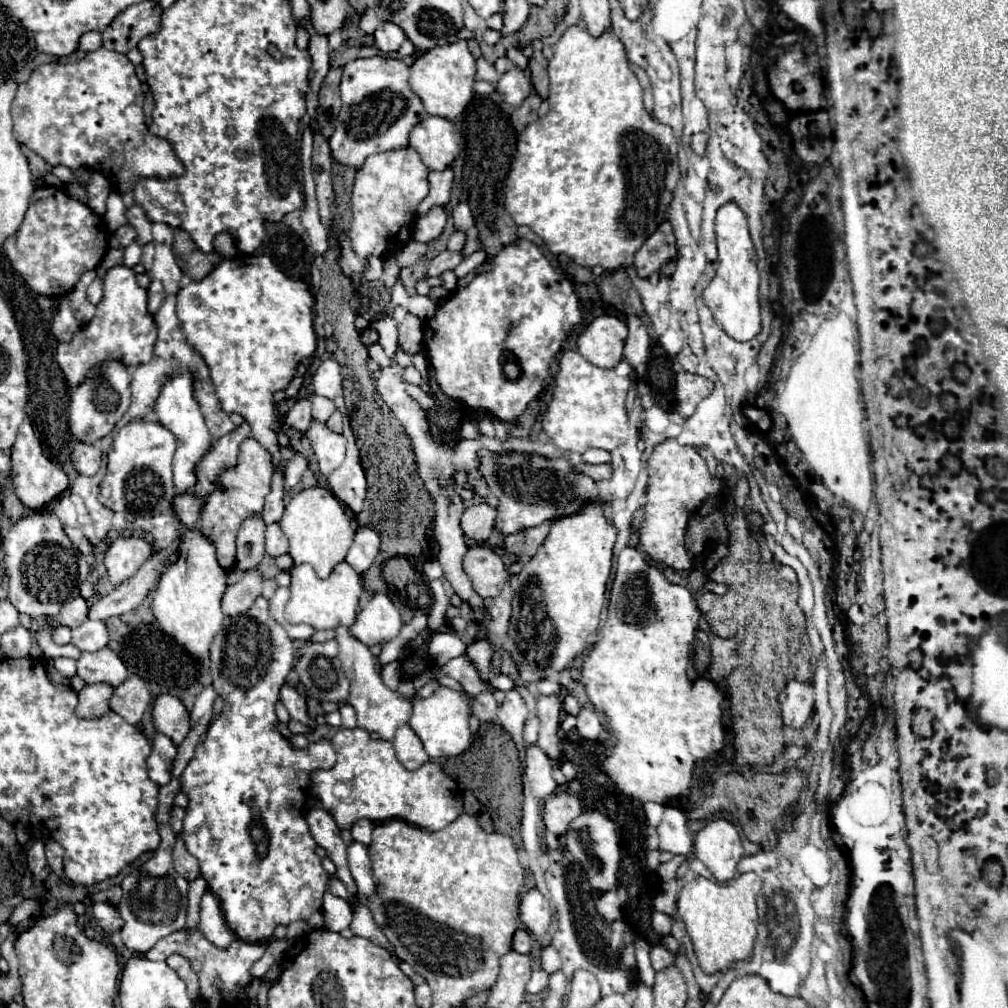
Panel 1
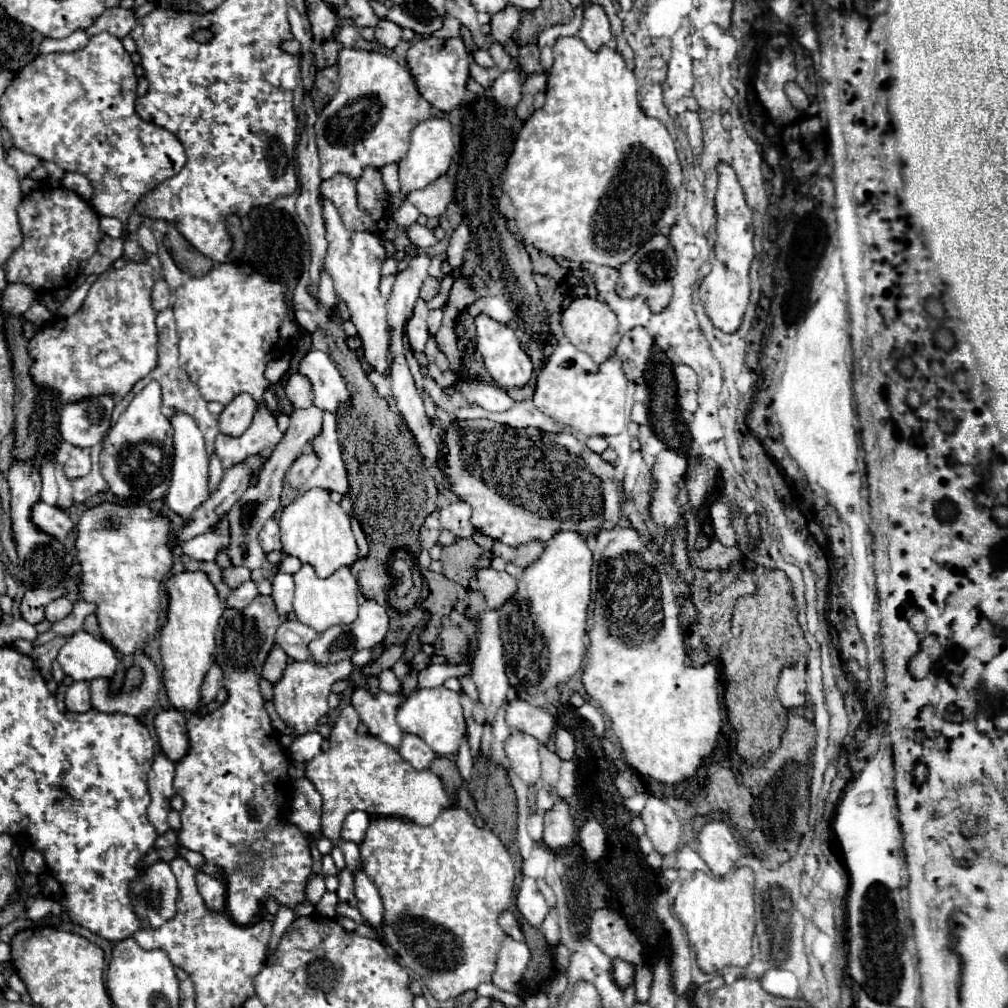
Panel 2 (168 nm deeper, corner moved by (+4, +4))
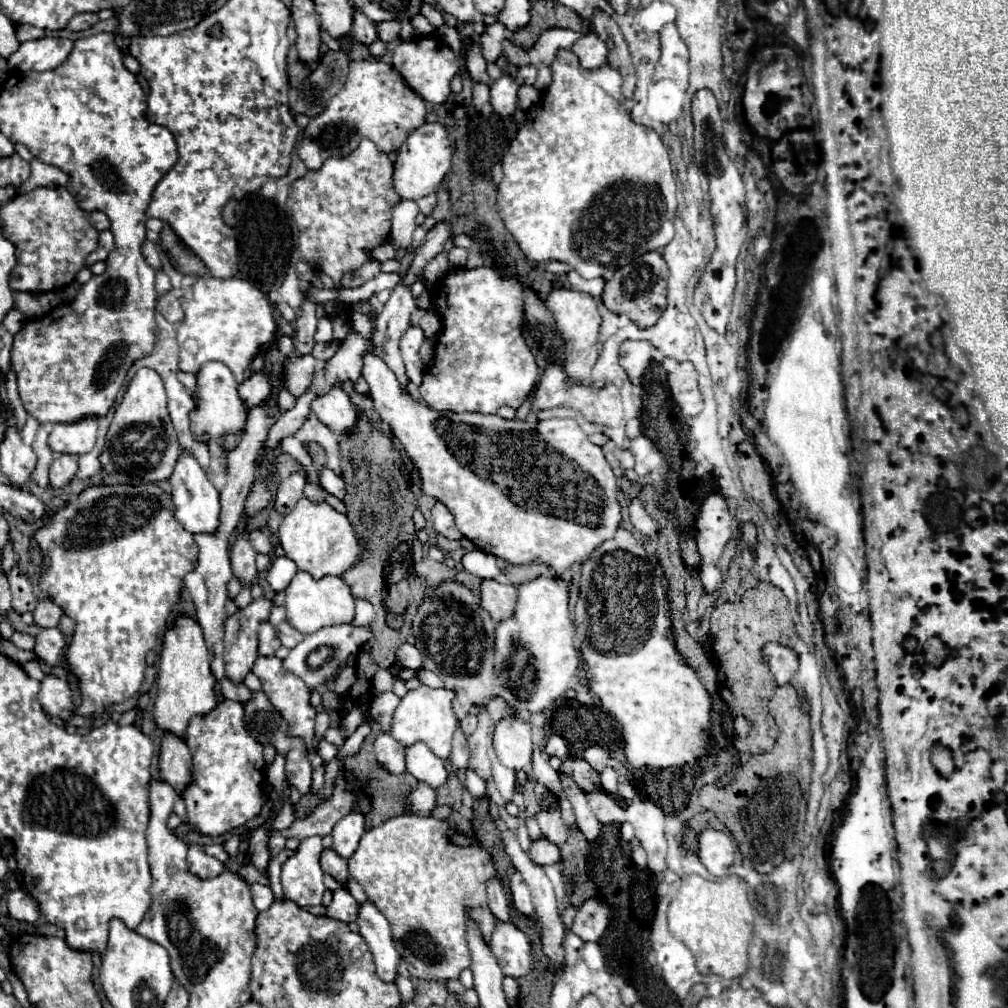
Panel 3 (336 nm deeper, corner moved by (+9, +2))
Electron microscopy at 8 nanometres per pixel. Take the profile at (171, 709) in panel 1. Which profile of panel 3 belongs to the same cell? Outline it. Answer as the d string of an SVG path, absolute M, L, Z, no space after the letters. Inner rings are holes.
M170 733L162 739L160 779L168 779L168 783L176 787L176 793L182 793L192 781L192 755L180 737Z

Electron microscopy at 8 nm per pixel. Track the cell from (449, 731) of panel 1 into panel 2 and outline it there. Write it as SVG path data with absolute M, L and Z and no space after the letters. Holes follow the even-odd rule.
M443 685L433 689L419 689L415 695L411 695L399 707L397 723L405 733L421 737L437 755L445 755L445 757L457 753L459 741L465 735L465 719L463 719L459 695Z

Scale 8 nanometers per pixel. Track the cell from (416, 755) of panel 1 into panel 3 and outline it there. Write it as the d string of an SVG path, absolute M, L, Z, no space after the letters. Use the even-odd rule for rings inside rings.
M414 743L406 747L406 769L420 783L430 785L432 789L438 789L448 779L444 761L436 757L424 743Z

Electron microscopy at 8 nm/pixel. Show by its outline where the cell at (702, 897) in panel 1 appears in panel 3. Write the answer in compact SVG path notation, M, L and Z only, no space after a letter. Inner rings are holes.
M700 875L682 879L678 895L668 909L668 929L696 957L696 967L702 975L720 975L736 979L748 971L748 945L752 939L754 909L748 901L746 883L736 877L708 881Z

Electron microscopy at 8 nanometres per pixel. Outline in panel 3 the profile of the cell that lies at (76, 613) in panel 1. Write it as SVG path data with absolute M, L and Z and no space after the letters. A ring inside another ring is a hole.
M42 599L32 615L34 615L34 623L38 627L58 627L62 609L58 605L54 605L50 599Z

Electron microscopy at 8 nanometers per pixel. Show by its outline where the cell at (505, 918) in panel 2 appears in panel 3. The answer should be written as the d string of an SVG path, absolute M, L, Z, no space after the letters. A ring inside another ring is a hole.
M492 877L486 883L486 893L488 893L488 907L494 913L494 917L498 917L500 921L510 921L508 899L506 899L506 893L504 893L504 889L496 877Z

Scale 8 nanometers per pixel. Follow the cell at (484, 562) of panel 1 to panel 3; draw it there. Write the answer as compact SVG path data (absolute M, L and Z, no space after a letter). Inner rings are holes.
M494 579L482 581L480 587L480 597L482 597L482 607L490 613L494 621L504 621L514 615L516 609L516 587L512 585L500 585Z

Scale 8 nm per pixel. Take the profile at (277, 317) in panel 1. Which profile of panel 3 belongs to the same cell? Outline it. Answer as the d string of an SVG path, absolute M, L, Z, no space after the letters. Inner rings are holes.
M196 279L194 293L188 299L180 299L184 309L184 321L176 325L180 345L180 369L196 373L208 361L224 363L238 383L246 379L246 369L260 345L274 339L274 317L268 297L244 279Z

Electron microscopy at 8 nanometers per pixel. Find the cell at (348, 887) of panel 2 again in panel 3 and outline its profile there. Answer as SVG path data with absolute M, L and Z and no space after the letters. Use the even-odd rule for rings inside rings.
M324 849L320 853L320 865L322 871L332 875L338 881L348 881L348 863L340 855L336 855L332 849Z

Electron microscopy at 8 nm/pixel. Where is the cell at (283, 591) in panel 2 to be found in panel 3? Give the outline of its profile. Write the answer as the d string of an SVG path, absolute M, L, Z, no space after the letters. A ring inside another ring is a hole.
M276 557L272 567L268 569L268 583L272 585L274 591L284 591L296 573L298 573L298 567L296 563L292 563L292 559Z

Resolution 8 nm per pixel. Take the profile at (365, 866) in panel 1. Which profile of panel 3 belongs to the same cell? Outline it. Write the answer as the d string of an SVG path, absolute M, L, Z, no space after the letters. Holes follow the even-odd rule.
M366 901L360 905L356 923L360 925L360 935L364 937L374 955L374 965L380 979L384 979L386 983L394 983L398 975L400 953L396 951L386 917L374 907L372 901Z

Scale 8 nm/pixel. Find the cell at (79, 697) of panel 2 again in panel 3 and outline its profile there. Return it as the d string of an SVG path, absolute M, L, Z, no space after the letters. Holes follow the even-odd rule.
M46 675L40 681L38 701L42 709L52 717L62 717L68 721L74 715L74 703L72 703L72 689L64 679L58 679L54 675Z

